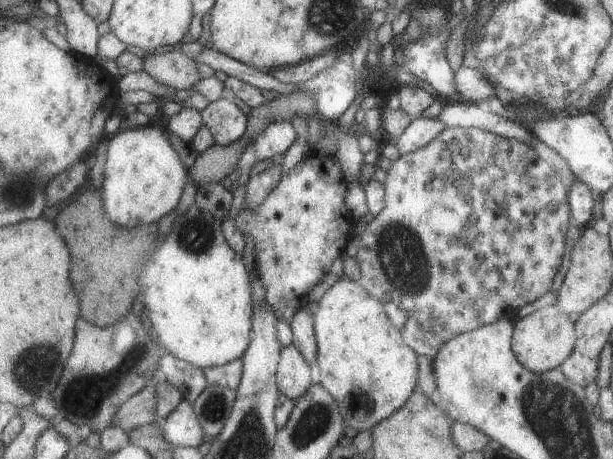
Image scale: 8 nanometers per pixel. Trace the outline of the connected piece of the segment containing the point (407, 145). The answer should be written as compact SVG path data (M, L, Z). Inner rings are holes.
M411 118L409 126L397 137L383 133L383 144L390 143L400 154L410 153L431 142L446 126L436 118Z

